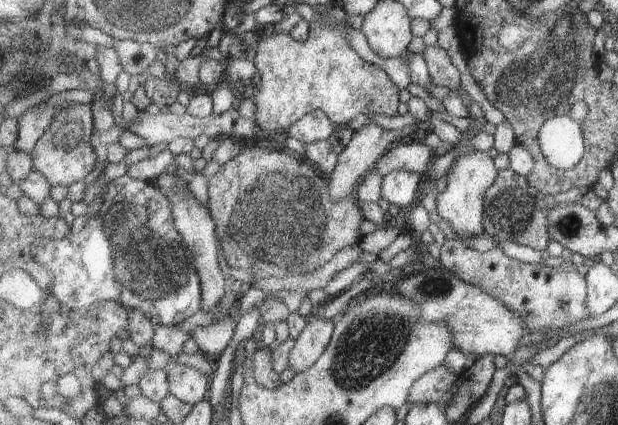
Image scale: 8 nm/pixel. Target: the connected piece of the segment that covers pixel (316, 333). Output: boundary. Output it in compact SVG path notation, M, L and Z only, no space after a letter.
M312 317L306 322L290 354L291 369L297 374L314 365L332 339L336 320Z

